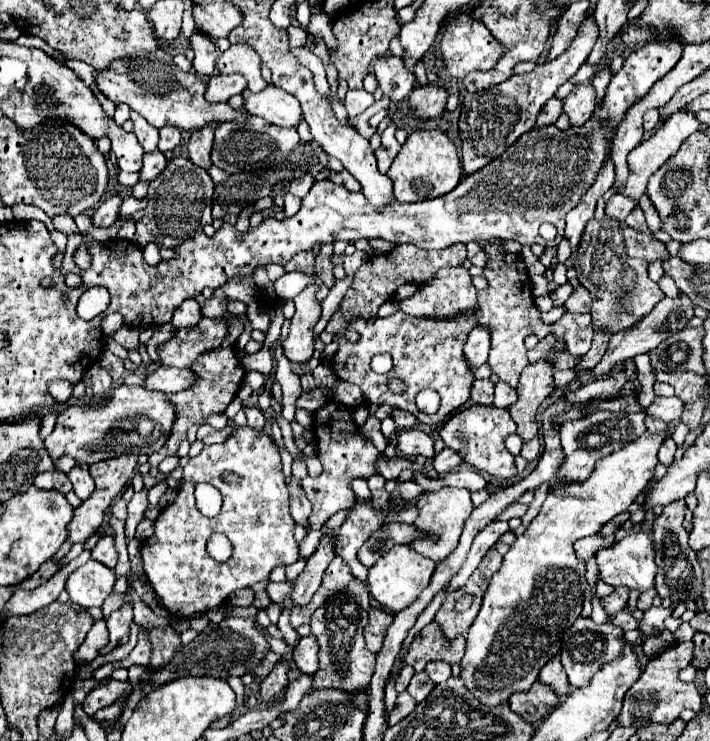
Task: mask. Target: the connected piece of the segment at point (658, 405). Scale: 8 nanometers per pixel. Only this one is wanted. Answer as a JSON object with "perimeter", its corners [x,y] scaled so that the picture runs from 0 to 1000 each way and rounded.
{"perimeter":[[[954,534],[942,537],[923,537],[920,545],[911,551],[911,561],[931,564],[939,572],[951,572],[959,567],[959,559],[965,553],[965,545]]]}

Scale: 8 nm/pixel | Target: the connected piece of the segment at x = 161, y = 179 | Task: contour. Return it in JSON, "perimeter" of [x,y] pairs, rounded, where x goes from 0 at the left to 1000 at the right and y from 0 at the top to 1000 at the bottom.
{"perimeter":[[[246,211],[238,216],[232,229],[213,246],[210,251],[210,278],[204,281],[204,291],[193,300],[190,327],[204,332],[204,321],[224,321],[224,332],[244,335],[252,324],[269,321],[277,313],[286,313],[289,302],[300,300],[297,275],[300,275],[300,243],[292,229],[275,224],[258,211]]]}

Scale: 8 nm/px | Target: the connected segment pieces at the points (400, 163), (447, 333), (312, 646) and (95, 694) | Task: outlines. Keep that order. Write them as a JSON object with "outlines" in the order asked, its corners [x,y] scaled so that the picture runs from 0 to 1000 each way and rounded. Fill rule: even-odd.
{"outlines":[[[[587,175],[573,184],[573,192],[562,202],[559,213],[554,216],[545,238],[554,243],[556,267],[562,273],[596,273],[635,259],[646,248],[652,229],[649,229],[644,200],[627,178]]],[[[556,421],[548,429],[497,429],[492,435],[492,443],[508,451],[508,459],[503,464],[494,464],[486,459],[483,451],[472,451],[469,462],[477,464],[475,478],[466,486],[466,497],[472,507],[483,516],[494,516],[508,521],[511,529],[511,545],[548,545],[554,551],[579,553],[582,559],[590,559],[590,551],[585,545],[585,534],[607,524],[621,534],[621,548],[613,559],[590,559],[590,567],[596,567],[599,575],[613,578],[627,570],[646,548],[652,548],[663,534],[663,521],[669,513],[669,505],[655,483],[652,467],[658,462],[661,448],[675,437],[675,426],[666,421],[644,424],[638,429],[582,429],[570,426],[568,421]],[[548,475],[554,483],[554,497],[548,505],[528,505],[523,499],[523,483],[528,478]],[[562,510],[570,518],[570,529],[559,532],[548,524],[548,513]]],[[[441,856],[421,861],[418,874],[415,874],[415,896],[418,896],[415,910],[435,912],[435,910],[446,907],[446,899],[449,899],[446,877],[449,877],[449,872],[446,872],[446,864],[441,861]]],[[[156,918],[156,920],[148,923],[148,926],[137,926],[137,928],[128,931],[125,939],[120,942],[117,958],[120,958],[125,966],[131,966],[139,955],[148,955],[148,953],[162,950],[162,947],[165,947],[170,939],[176,939],[182,931],[185,931],[185,923],[182,923],[179,918],[176,918],[176,920],[170,920],[170,918]]]]}

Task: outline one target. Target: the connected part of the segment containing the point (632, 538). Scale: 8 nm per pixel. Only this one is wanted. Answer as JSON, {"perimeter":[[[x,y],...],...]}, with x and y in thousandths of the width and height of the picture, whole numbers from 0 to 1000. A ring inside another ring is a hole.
{"perimeter":[[[889,718],[877,729],[866,731],[861,740],[841,745],[841,761],[846,780],[861,791],[880,791],[897,799],[908,799],[920,791],[925,761],[923,761],[923,737],[908,718]]]}

